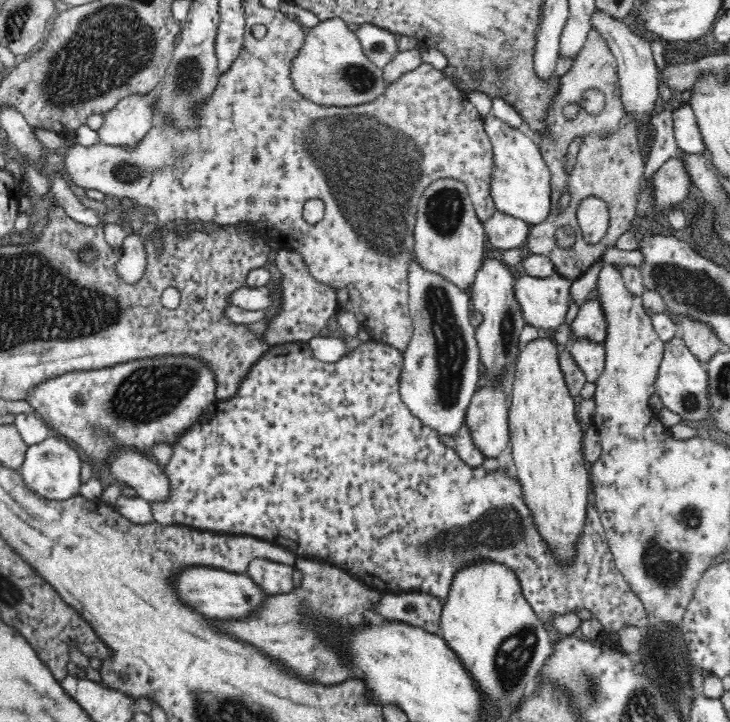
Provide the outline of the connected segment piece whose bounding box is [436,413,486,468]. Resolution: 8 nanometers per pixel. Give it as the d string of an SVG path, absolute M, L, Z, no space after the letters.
M467 413L464 414L465 420L461 423L460 428L456 430L456 434L437 434L436 437L440 439L440 446L444 449L452 450L464 464L476 468L482 466L485 459L485 454L478 443L475 442L474 434L472 434L471 427L468 426Z

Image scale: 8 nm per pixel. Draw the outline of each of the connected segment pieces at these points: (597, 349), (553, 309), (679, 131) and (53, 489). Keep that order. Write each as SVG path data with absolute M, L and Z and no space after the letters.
M568 326L570 335L569 353L573 356L576 364L585 372L588 382L595 382L605 371L606 349L600 342L594 342L587 336L577 336L574 329Z
M556 272L549 278L524 274L516 282L516 296L528 325L536 330L548 330L549 337L557 335L566 324L570 308L571 280Z
M690 105L679 108L674 113L674 130L677 146L684 154L700 154L708 158L700 134L696 117Z
M54 436L38 444L27 446L18 474L21 484L24 484L28 492L46 501L62 502L79 494L80 466L82 460L78 452L68 442Z

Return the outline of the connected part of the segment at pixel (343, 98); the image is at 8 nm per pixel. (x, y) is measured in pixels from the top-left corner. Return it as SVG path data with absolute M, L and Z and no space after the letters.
M342 19L321 21L319 25L308 28L310 36L307 38L303 52L299 54L294 66L295 86L312 102L338 106L360 106L377 101L391 88L390 82L384 76L384 69L371 61L371 55L364 50L359 35L350 29Z

